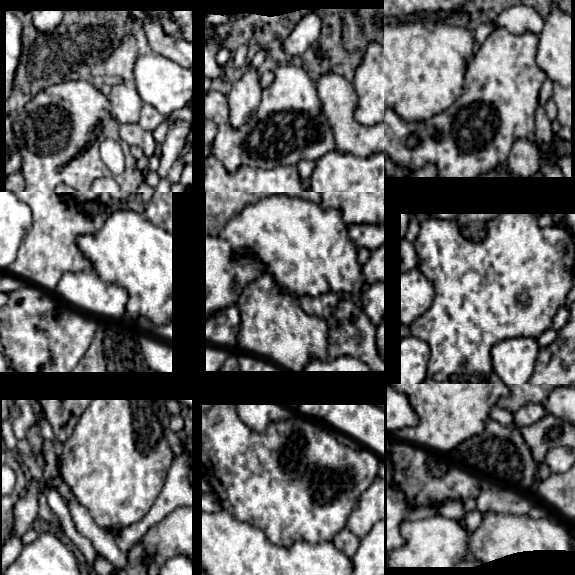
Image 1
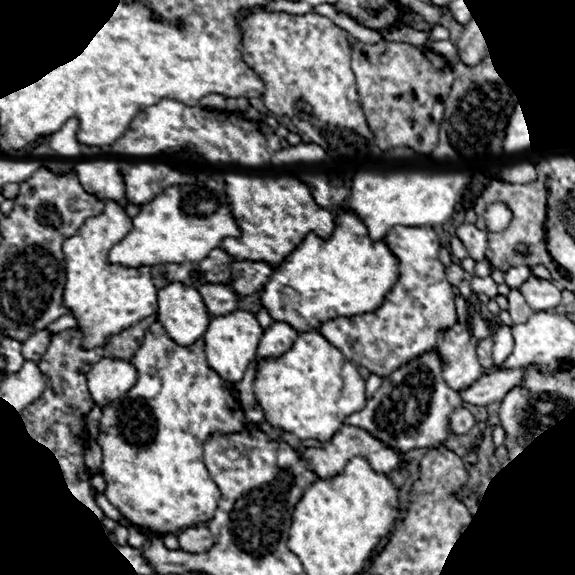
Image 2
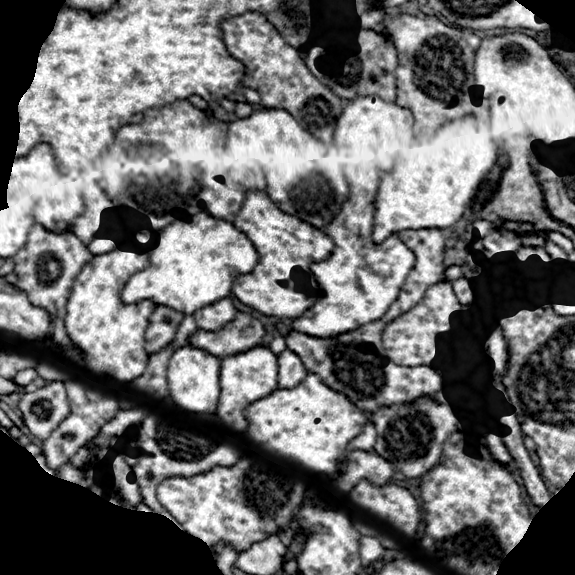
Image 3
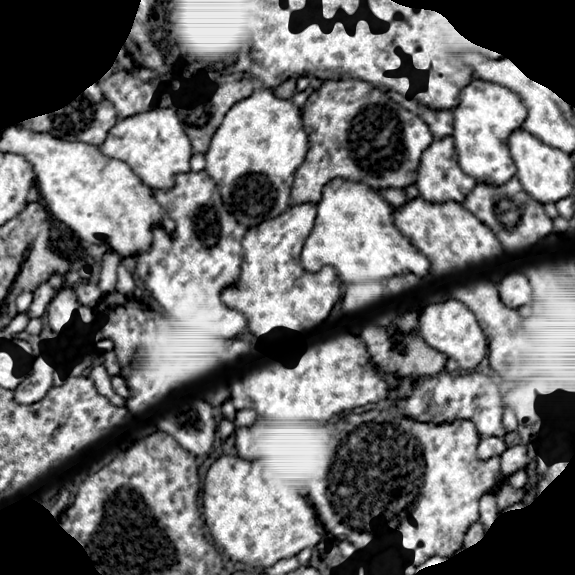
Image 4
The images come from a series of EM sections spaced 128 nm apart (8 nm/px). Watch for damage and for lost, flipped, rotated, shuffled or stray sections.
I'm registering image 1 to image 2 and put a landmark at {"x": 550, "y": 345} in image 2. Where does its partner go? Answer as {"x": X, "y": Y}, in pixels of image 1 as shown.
{"x": 152, "y": 71}

